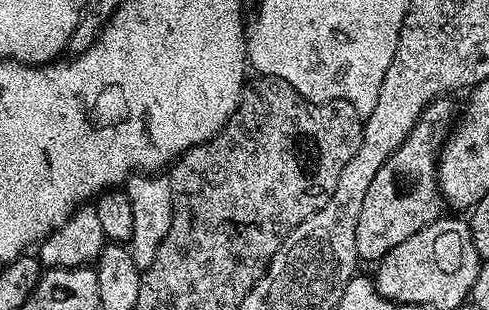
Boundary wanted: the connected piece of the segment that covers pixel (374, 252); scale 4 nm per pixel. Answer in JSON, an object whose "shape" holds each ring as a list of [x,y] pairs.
{"shape":[[[450,98],[434,99],[423,110],[421,117],[405,137],[398,149],[377,169],[377,177],[369,184],[369,193],[361,204],[361,217],[357,217],[357,253],[360,260],[378,261],[389,249],[401,245],[405,237],[413,237],[417,229],[425,229],[433,220],[440,218],[445,200],[439,193],[437,153],[442,151],[453,127],[457,107]]]}

